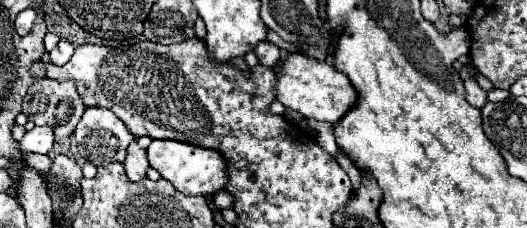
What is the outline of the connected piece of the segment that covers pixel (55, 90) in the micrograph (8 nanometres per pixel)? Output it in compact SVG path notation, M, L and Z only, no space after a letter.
M39 78L29 86L23 100L23 114L27 114L29 120L33 120L37 126L49 124L57 138L69 138L75 132L75 126L79 124L83 112L85 112L85 104L81 102L75 84L71 80Z

